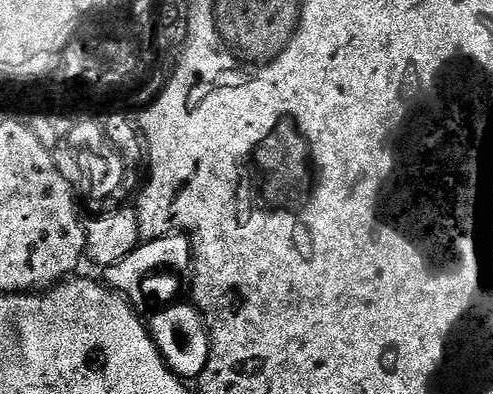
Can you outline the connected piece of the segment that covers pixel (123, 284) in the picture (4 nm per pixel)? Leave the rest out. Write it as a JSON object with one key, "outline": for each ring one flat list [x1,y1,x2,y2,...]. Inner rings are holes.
{"outline":[[172,234,162,236,159,240,140,243,138,248,129,254,129,258,121,258,105,272,107,287,115,289,119,295,130,302,132,307,143,309,147,305,165,306,176,301,181,288,179,276,186,277,193,268,191,241,186,235]]}

